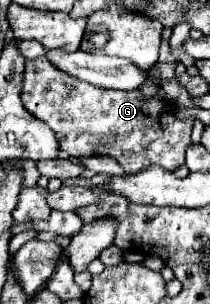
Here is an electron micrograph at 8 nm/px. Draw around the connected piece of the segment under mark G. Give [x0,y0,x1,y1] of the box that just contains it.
[22,57,194,173]

